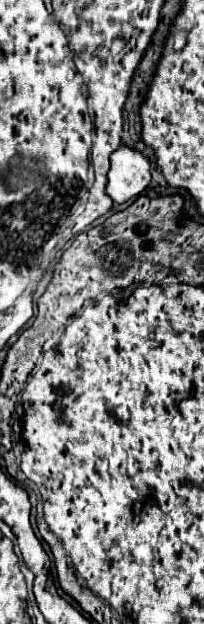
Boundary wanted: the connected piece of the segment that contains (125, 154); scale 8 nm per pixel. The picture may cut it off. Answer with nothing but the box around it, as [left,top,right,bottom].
[107,145,153,205]

